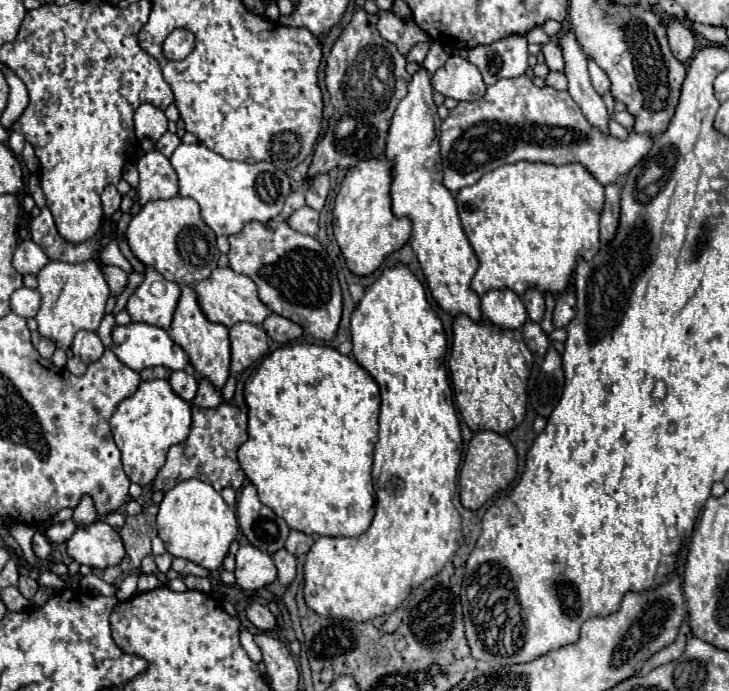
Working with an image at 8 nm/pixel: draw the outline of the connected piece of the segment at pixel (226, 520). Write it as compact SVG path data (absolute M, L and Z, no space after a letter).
M185 479L167 491L159 503L157 531L165 543L165 549L173 557L193 561L207 571L215 571L221 567L229 545L237 537L237 517L233 507L229 507L209 483L199 479Z

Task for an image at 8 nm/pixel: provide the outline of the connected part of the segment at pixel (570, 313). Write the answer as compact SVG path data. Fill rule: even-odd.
M561 293L553 311L553 325L565 327L575 317L575 293Z

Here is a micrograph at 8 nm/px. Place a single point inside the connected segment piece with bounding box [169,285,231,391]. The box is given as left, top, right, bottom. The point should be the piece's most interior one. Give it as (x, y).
(207, 344)

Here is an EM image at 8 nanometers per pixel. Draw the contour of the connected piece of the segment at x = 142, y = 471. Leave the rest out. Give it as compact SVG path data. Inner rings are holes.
M167 379L143 381L131 397L119 403L109 423L115 437L115 445L123 455L123 469L127 477L133 483L145 487L163 467L167 449L187 439L191 425L191 405L173 393Z

